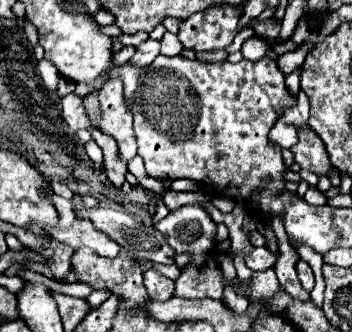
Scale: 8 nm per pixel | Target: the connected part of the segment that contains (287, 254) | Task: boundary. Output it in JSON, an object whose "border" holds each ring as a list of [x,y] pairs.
{"border":[[[276,216],[272,222],[271,227],[278,239],[279,258],[275,262],[275,272],[277,272],[277,280],[279,284],[285,288],[285,292],[289,292],[293,298],[297,300],[309,300],[309,292],[303,290],[297,272],[295,272],[295,264],[299,262],[299,254],[291,248],[288,236],[285,232],[282,217]]]}

